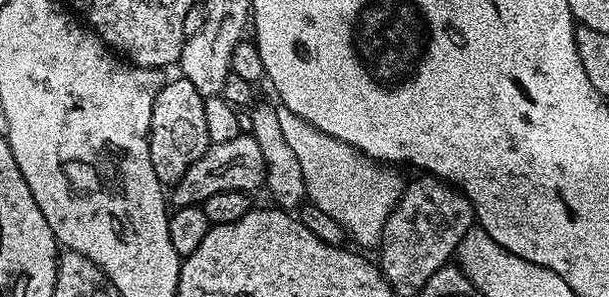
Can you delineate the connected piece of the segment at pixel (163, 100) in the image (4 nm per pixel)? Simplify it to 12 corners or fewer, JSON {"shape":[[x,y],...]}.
{"shape":[[166,81],[149,125],[151,164],[178,182],[211,144],[205,99]]}

